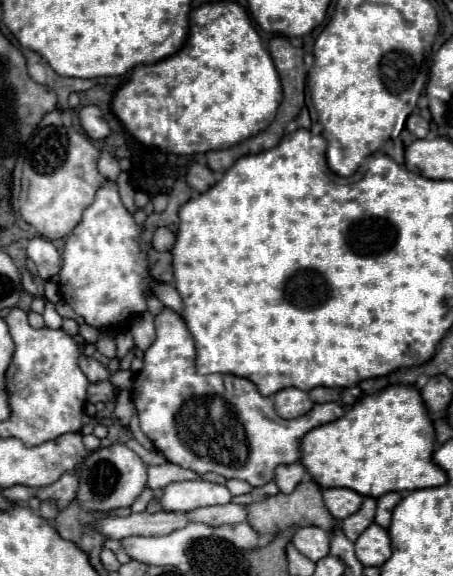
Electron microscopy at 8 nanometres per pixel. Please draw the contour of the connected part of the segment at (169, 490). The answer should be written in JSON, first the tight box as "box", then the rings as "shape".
{"box":[159,481,229,511],"shape":[[[175,481],[159,491],[159,503],[163,511],[191,511],[229,501],[229,489],[209,481]]]}

